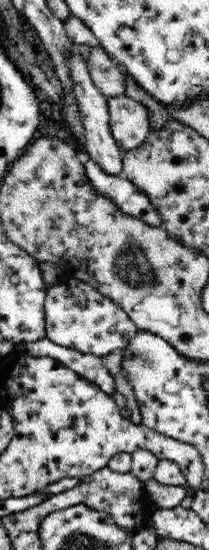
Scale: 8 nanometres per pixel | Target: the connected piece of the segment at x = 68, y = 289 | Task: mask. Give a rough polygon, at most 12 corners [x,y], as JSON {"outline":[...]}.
{"outline":[[74,278],[47,289],[46,339],[101,358],[139,331]]}

